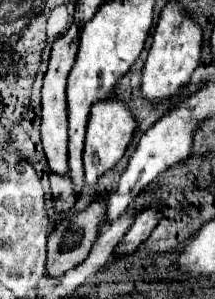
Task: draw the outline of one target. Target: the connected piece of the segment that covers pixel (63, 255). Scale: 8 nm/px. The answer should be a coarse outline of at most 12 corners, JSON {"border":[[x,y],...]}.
{"border":[[106,203],[66,215],[48,235],[48,275],[60,277],[88,257]]}

